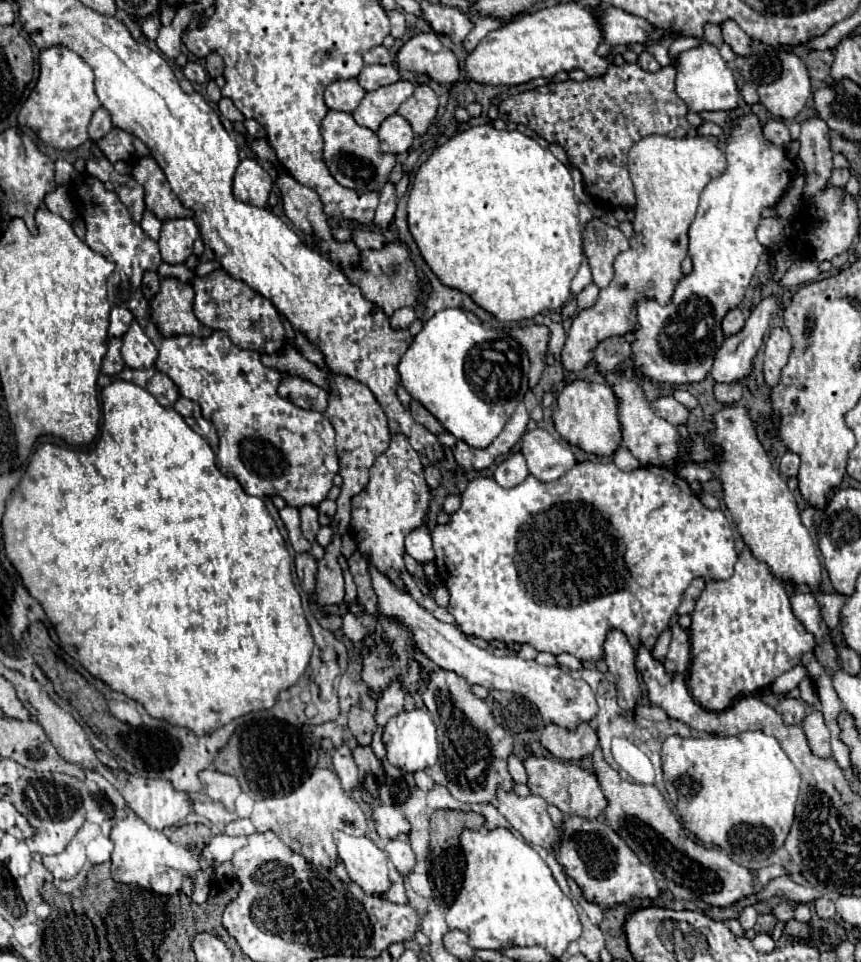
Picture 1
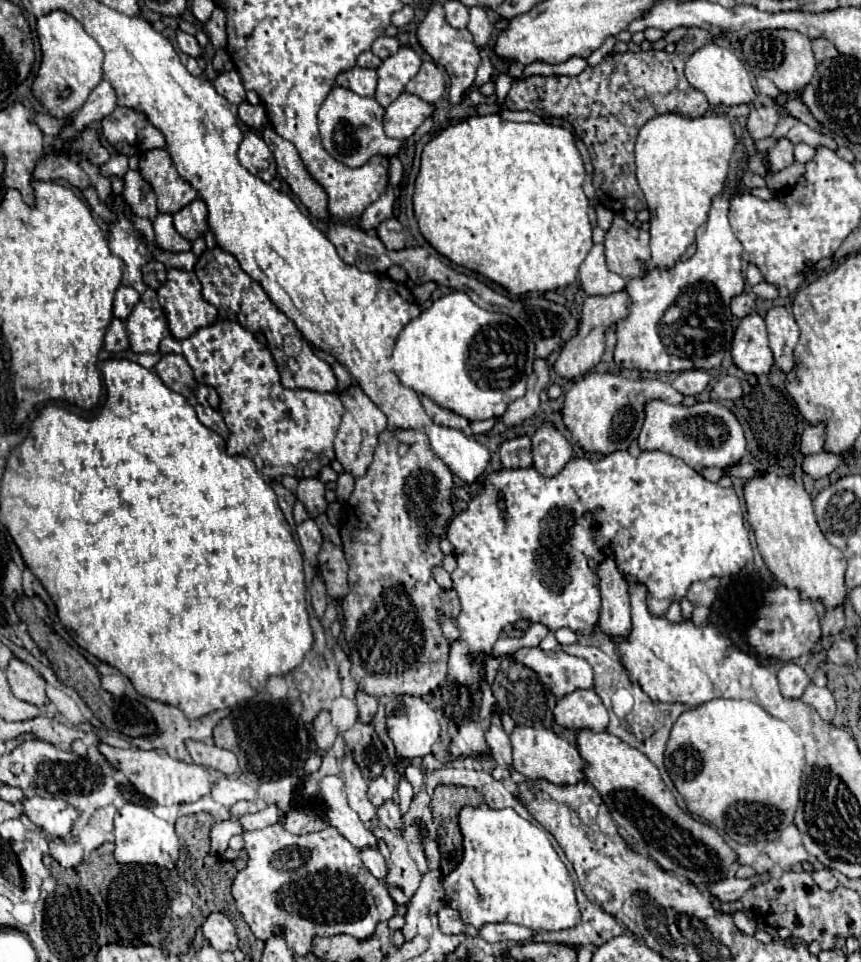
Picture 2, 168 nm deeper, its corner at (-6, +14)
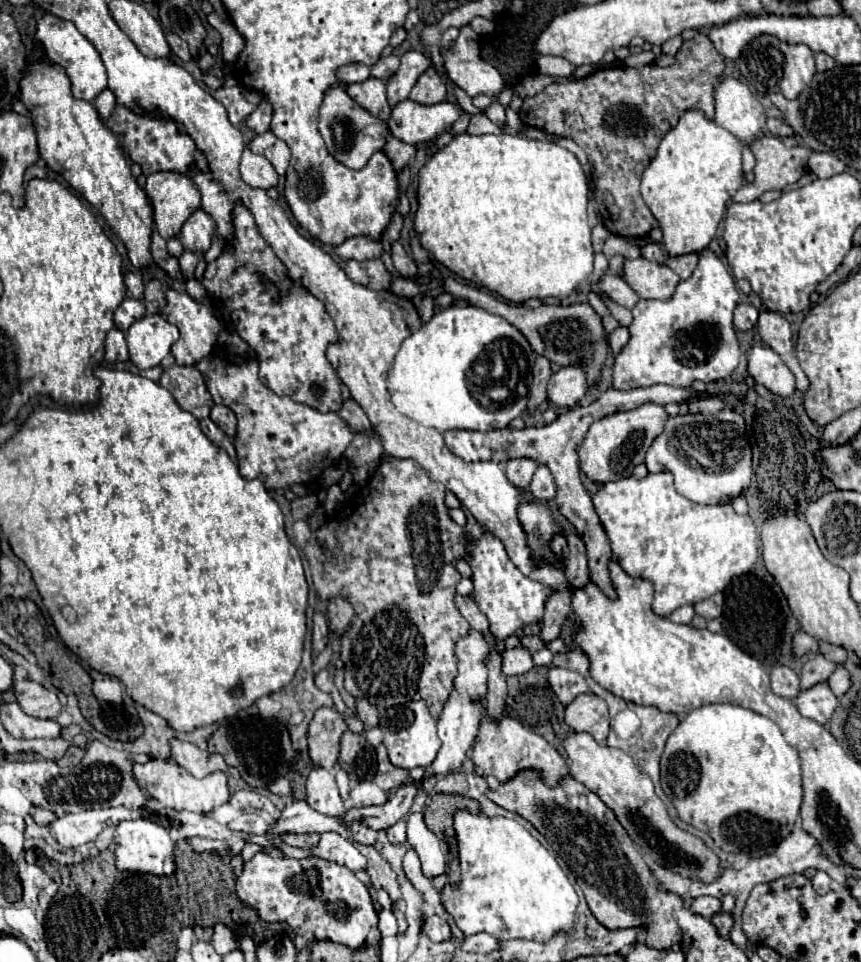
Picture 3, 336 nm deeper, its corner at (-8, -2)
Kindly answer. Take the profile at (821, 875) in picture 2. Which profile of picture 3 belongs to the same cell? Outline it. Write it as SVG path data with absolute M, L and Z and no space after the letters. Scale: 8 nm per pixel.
M816 872L816 876L812 878L812 884L814 884L814 890L818 894L828 894L830 892L830 878L826 872Z

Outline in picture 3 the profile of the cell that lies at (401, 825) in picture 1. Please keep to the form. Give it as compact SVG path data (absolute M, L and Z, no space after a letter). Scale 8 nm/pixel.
M360 782L356 788L350 790L350 798L354 802L354 806L362 808L362 806L382 806L388 802L386 792L376 786L374 782Z

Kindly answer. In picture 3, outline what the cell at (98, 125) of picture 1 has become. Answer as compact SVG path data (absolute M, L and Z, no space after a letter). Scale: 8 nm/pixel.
M102 90L102 92L98 94L98 98L94 100L94 108L98 110L98 116L100 116L102 120L106 120L106 118L112 114L114 106L116 106L116 98L114 98L114 94L112 94L110 90Z

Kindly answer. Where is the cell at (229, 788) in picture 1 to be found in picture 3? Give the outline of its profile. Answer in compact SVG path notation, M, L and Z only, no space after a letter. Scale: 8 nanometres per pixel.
M170 740L172 746L172 758L192 776L202 778L206 774L212 772L226 772L228 774L228 764L224 762L224 758L220 754L210 754L206 750L200 750L194 744L182 742L182 740Z

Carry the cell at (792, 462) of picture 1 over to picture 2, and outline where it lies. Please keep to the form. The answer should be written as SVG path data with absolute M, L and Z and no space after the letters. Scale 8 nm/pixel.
M810 424L802 434L802 452L804 456L822 452L824 446L824 424Z

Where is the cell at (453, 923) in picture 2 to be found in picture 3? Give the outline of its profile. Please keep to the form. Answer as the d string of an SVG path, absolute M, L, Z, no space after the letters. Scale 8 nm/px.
M426 916L422 930L434 942L444 942L444 940L450 940L452 938L450 924L446 920L442 920L440 916Z

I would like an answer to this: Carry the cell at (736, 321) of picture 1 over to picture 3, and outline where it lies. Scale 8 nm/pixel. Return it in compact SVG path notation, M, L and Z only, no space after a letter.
M738 304L734 310L734 326L738 330L752 330L758 322L758 310L752 304Z

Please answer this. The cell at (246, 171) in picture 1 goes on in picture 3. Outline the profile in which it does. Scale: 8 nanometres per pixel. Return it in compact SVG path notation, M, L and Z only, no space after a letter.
M244 148L240 160L240 176L252 188L268 190L278 184L278 174L274 172L274 166L268 162L268 158L254 154L250 148Z

